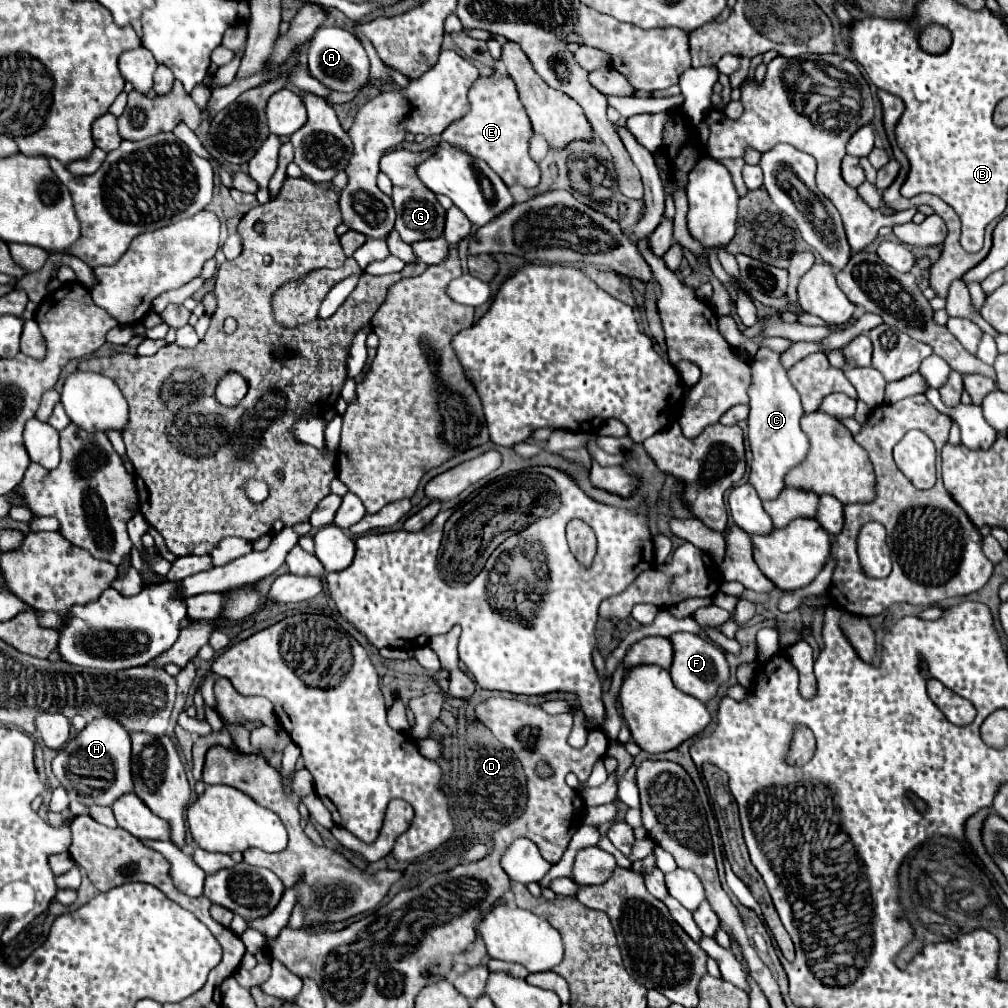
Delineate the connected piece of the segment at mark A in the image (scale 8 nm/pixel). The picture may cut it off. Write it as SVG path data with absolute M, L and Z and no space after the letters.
M321 26L309 40L307 60L309 60L309 72L317 80L321 80L325 86L337 92L353 92L361 88L369 76L369 58L367 58L365 48L349 30L343 30L343 28Z

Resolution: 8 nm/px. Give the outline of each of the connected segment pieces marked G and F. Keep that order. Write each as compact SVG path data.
M391 150L381 158L381 172L385 172L393 182L393 204L397 208L397 222L395 230L407 244L415 244L419 240L435 240L443 236L445 228L445 208L437 202L437 196L419 180L415 168L433 154L435 150L423 150L423 152L409 152L409 150Z
M677 632L677 634L671 634L669 640L673 644L673 664L669 668L669 674L673 678L673 684L681 692L685 692L689 696L695 696L701 702L711 700L717 694L717 690L721 686L725 686L727 680L729 680L729 666L727 666L725 654L719 648L715 648L713 644L705 642L697 634Z

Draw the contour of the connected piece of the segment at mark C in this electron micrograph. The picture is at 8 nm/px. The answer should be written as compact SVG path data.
M761 346L751 362L751 386L749 394L749 420L747 420L747 438L753 454L749 482L757 490L761 500L773 500L785 488L783 478L785 474L797 466L805 452L809 450L809 440L799 428L799 420L805 414L801 406L799 392L789 382L787 370L781 366L779 352Z

